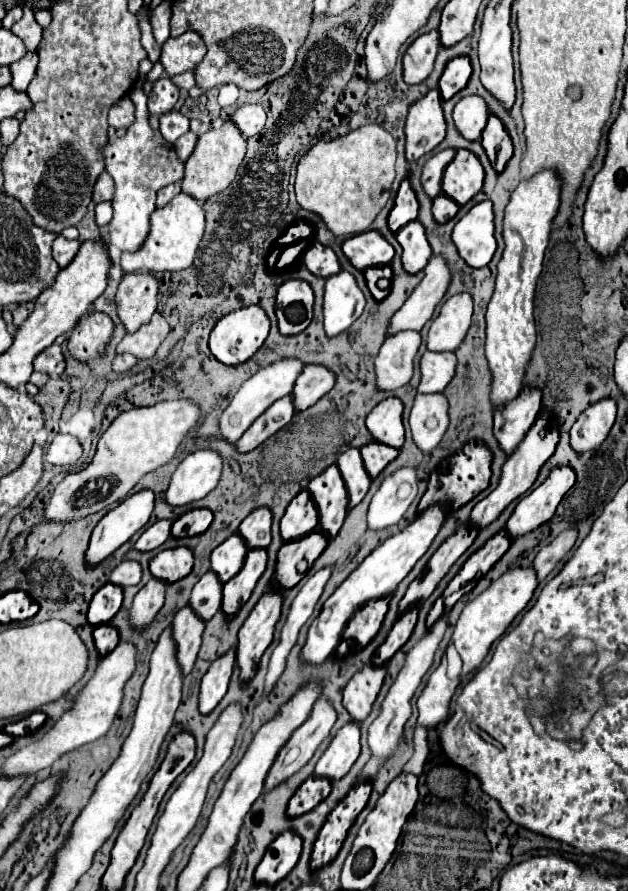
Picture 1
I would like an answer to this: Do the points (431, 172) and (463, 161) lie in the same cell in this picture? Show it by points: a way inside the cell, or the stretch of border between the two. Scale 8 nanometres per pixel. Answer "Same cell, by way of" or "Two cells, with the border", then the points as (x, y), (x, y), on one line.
Two cells, with the border (441, 193), (441, 179), (444, 177), (444, 170), (453, 160), (457, 150)

